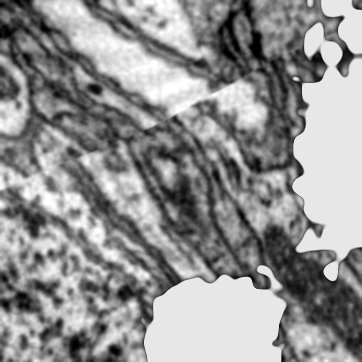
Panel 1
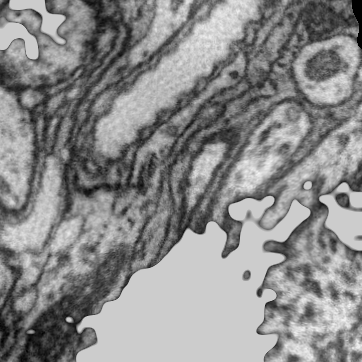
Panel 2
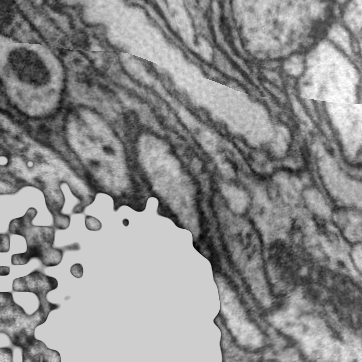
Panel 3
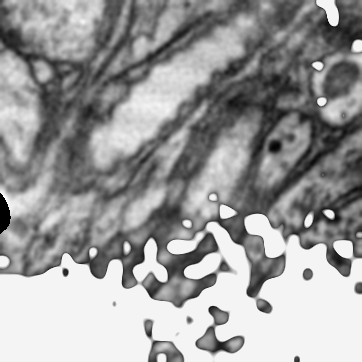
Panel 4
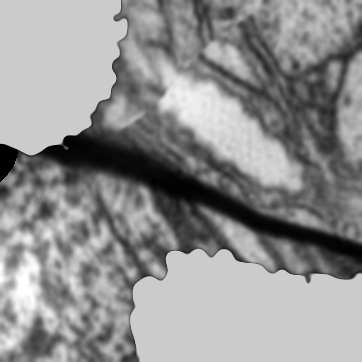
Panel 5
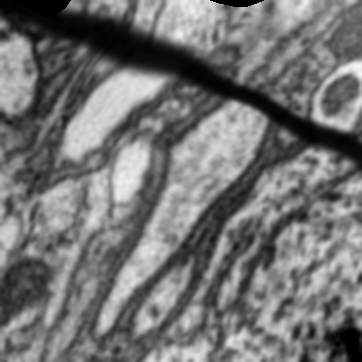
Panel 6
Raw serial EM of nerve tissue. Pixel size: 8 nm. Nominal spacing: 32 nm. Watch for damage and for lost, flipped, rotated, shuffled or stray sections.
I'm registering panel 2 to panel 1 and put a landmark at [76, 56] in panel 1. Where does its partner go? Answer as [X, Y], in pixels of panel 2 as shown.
[241, 45]

